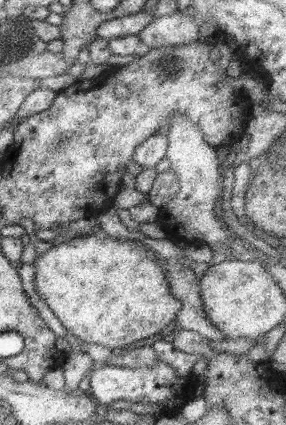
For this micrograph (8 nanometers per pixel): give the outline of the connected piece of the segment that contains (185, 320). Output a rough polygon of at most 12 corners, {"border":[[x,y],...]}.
{"border":[[165,260],[170,293],[181,301],[175,323],[205,338],[226,336],[203,308],[197,274]]}

